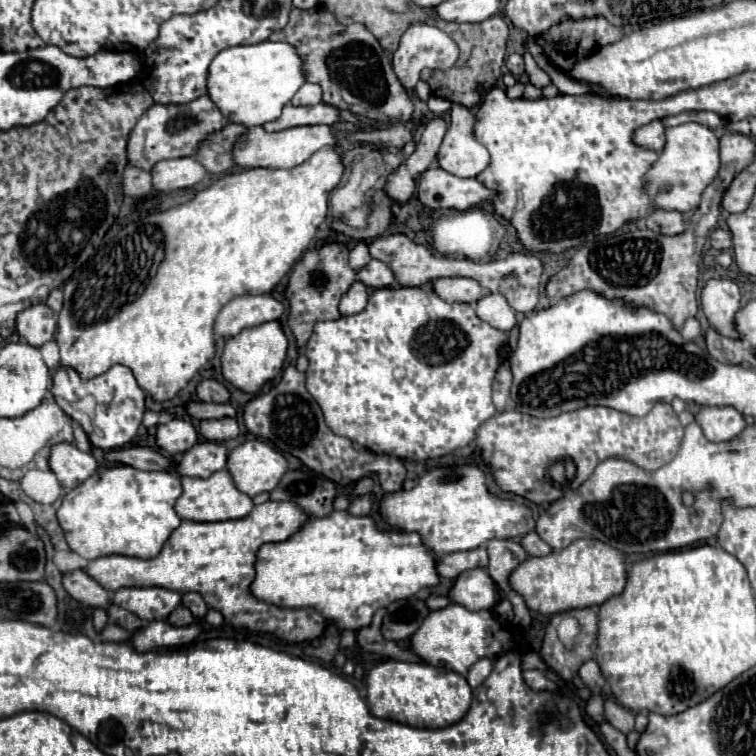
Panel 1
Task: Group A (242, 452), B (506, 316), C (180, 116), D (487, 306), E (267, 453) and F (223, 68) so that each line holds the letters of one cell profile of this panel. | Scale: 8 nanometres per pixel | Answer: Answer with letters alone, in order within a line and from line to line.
A E
B D
C
F

